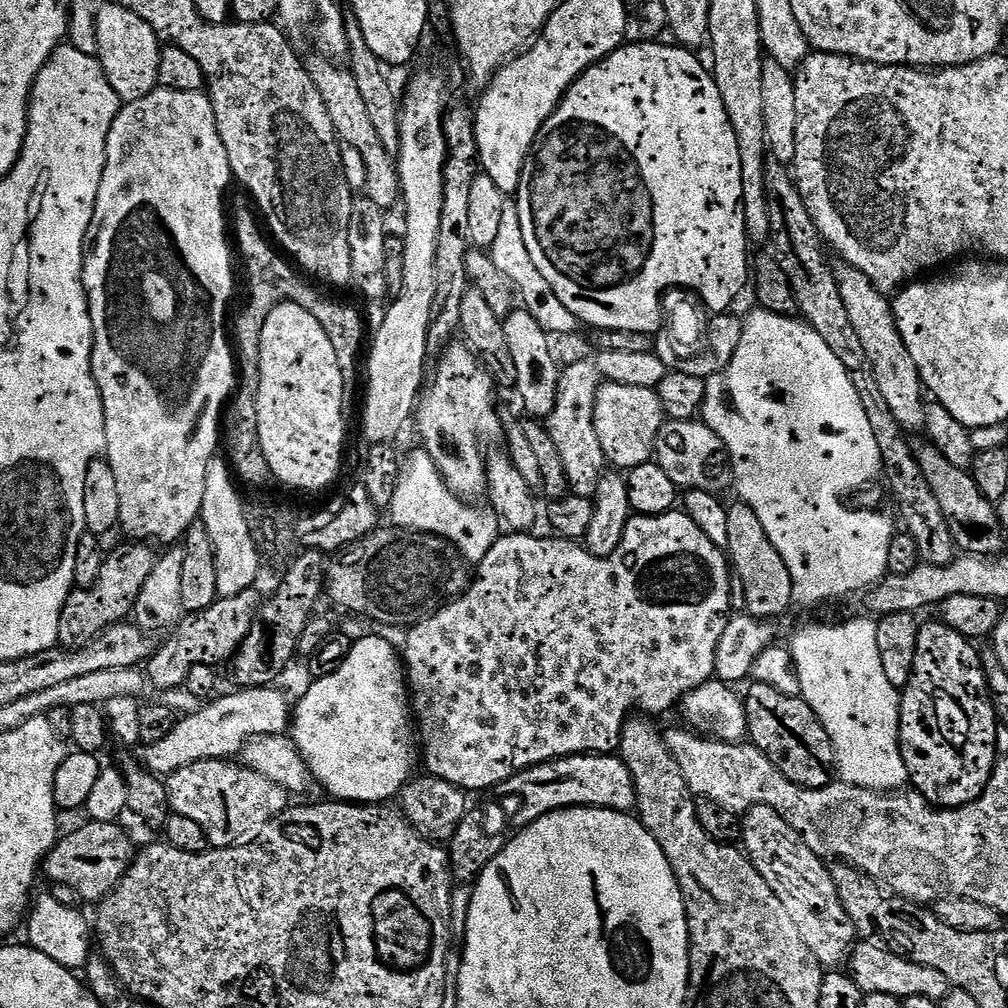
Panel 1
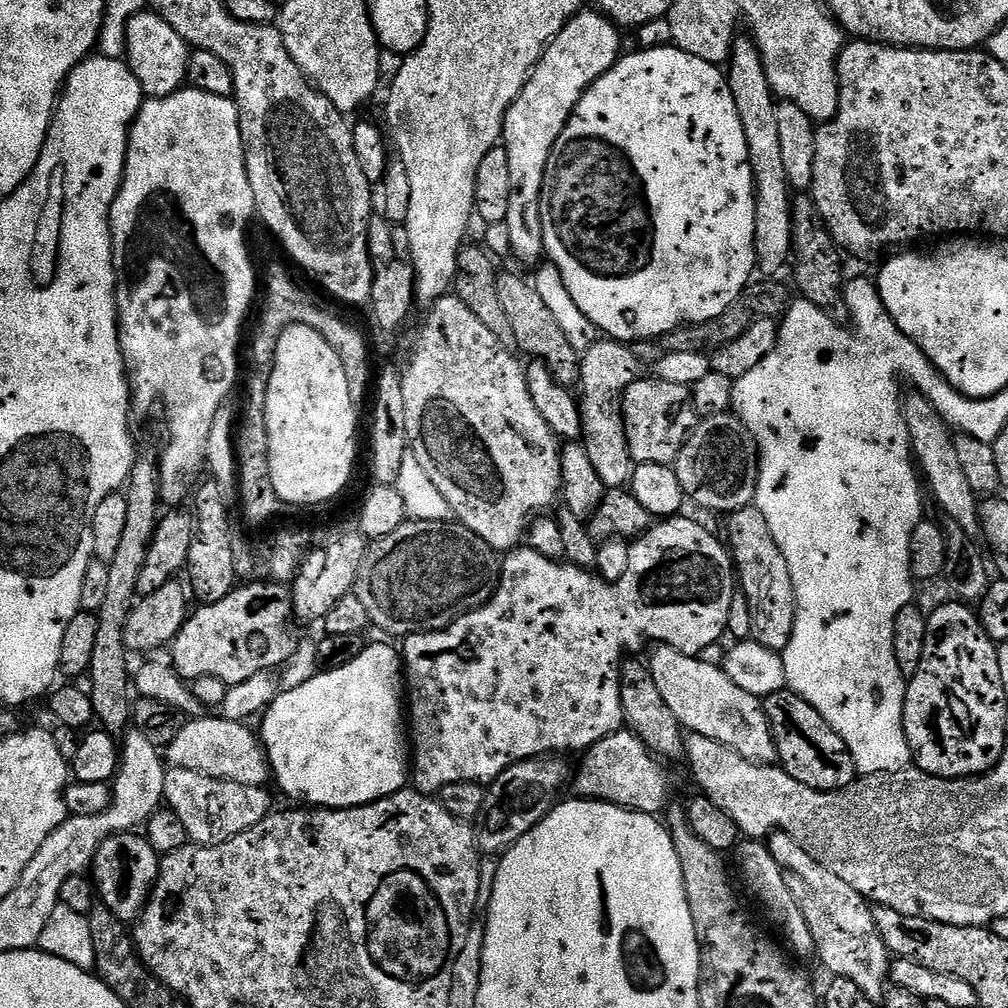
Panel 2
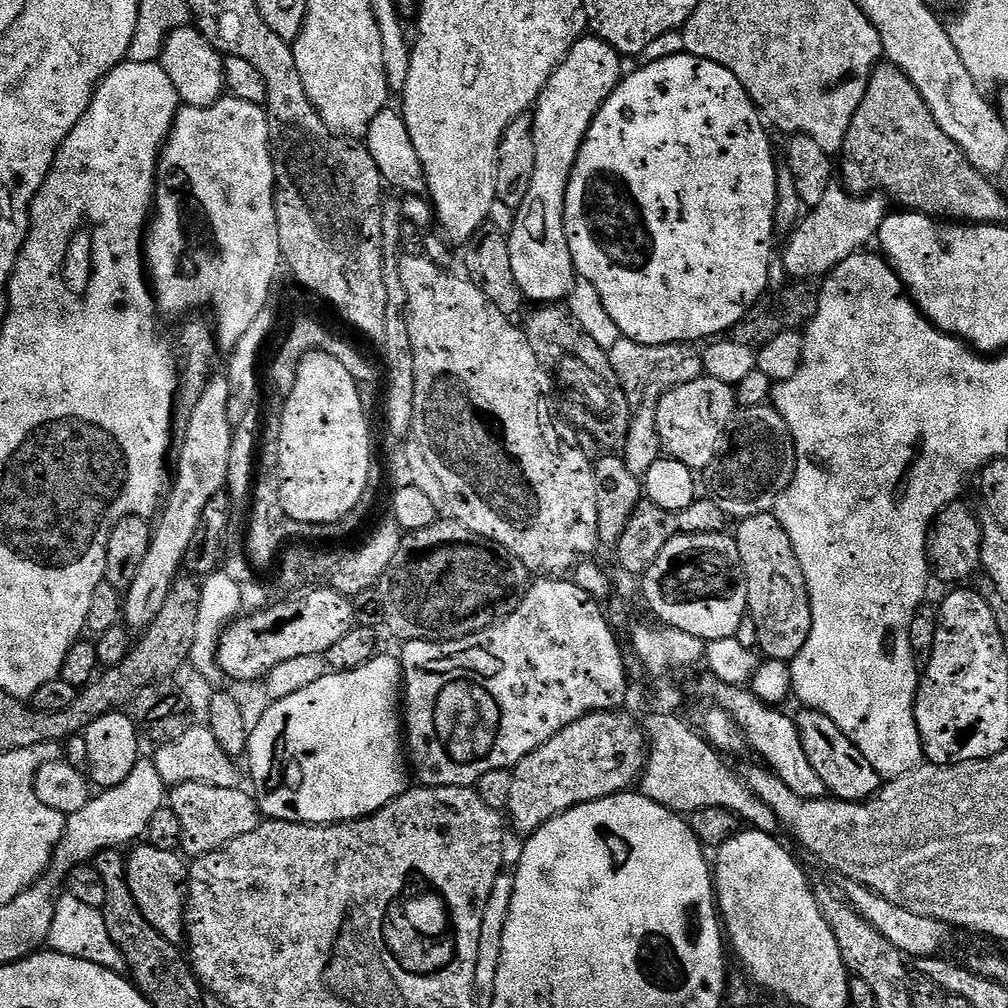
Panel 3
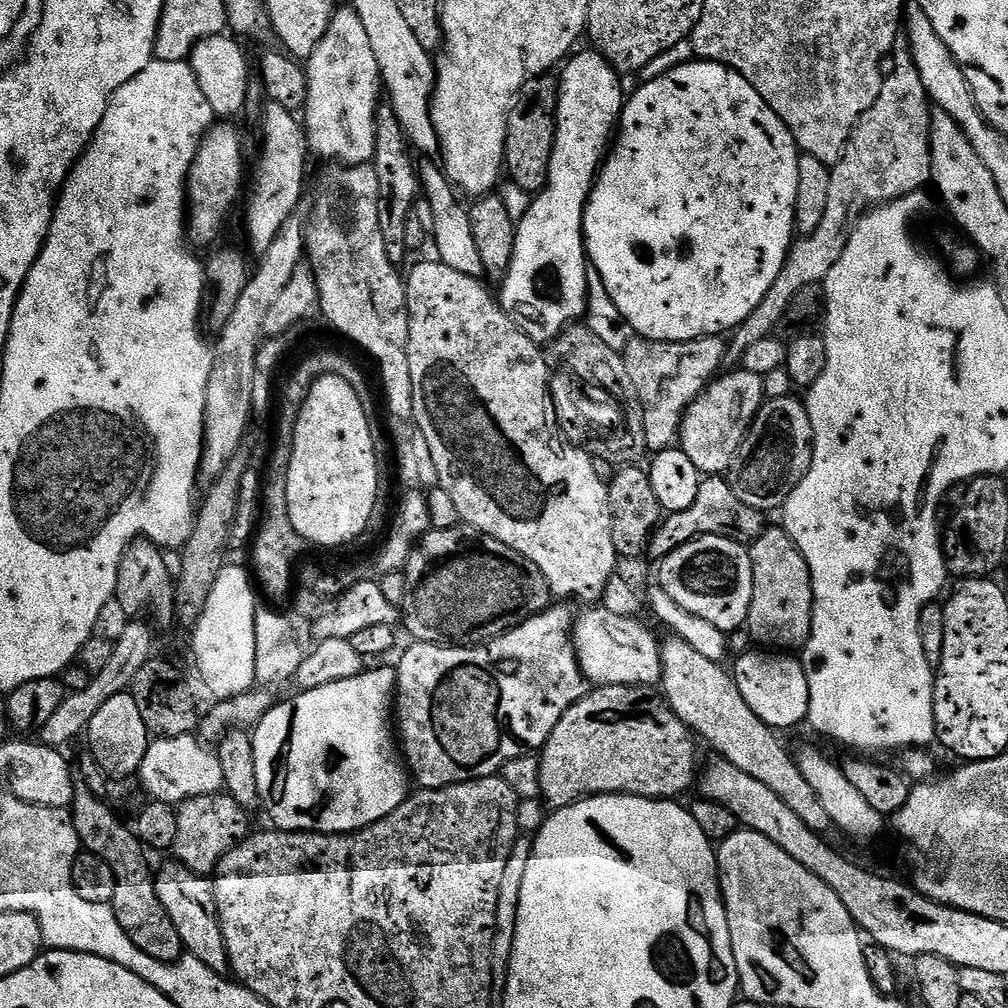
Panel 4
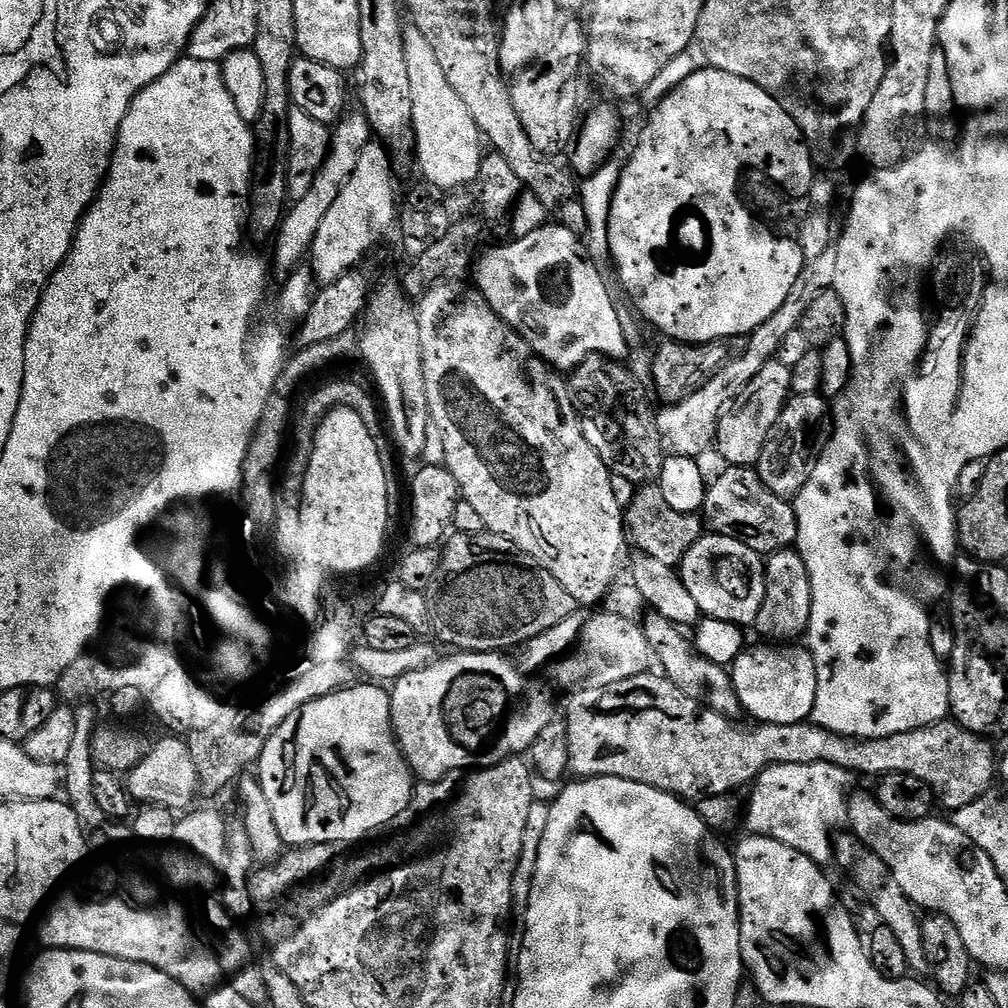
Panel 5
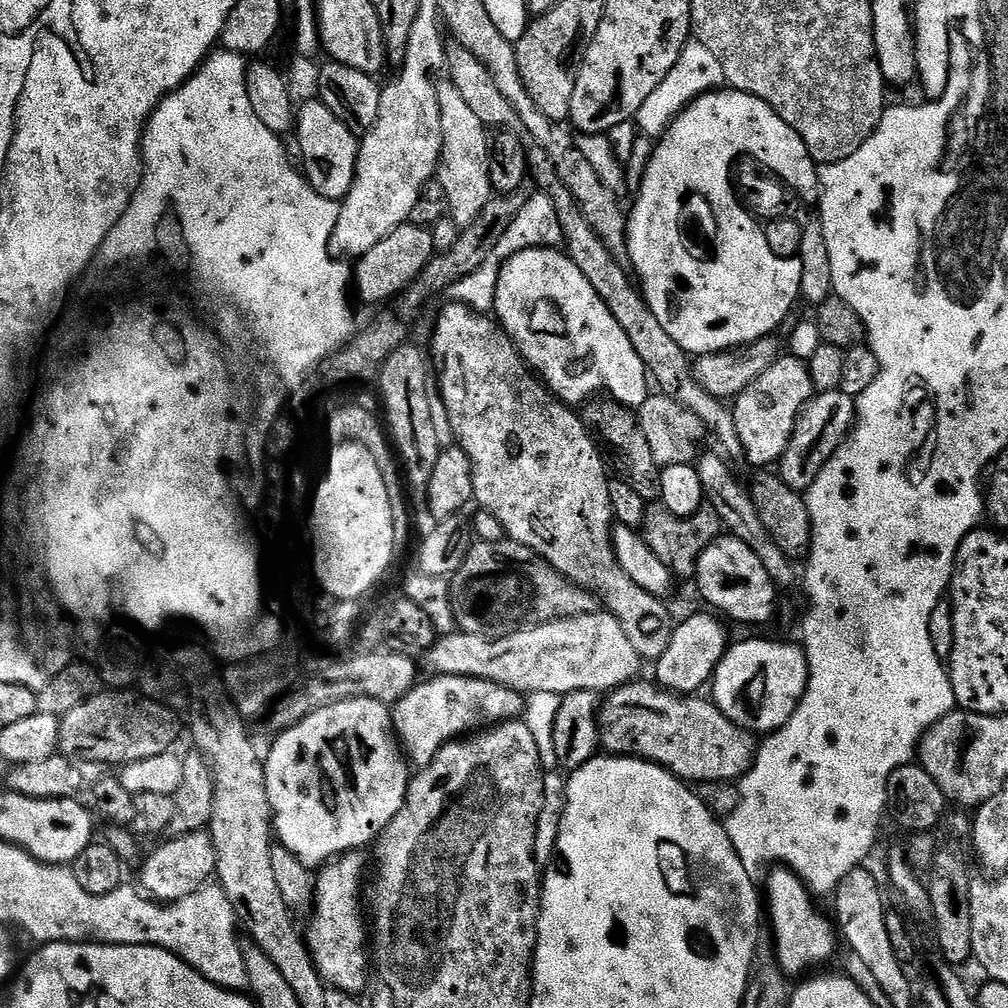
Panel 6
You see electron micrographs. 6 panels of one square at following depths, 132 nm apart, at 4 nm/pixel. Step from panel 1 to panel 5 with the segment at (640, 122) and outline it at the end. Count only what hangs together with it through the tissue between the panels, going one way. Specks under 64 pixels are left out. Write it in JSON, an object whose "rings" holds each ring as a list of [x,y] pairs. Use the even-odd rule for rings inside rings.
{"rings":[[[711,66],[700,69],[699,72],[690,74],[686,82],[682,82],[666,98],[662,98],[660,104],[651,109],[648,116],[648,125],[640,132],[640,141],[632,152],[628,161],[623,161],[621,178],[617,184],[616,192],[613,194],[612,205],[609,208],[609,244],[608,252],[616,263],[616,272],[620,275],[620,284],[632,295],[636,303],[635,311],[641,317],[645,316],[660,332],[665,332],[665,337],[676,342],[686,344],[708,344],[712,340],[731,341],[732,336],[747,338],[755,328],[762,326],[766,318],[774,315],[774,310],[790,298],[790,289],[794,282],[798,282],[798,274],[802,274],[805,266],[804,255],[799,243],[787,244],[780,240],[774,240],[764,228],[757,227],[754,210],[746,208],[746,196],[750,200],[752,190],[756,190],[756,172],[764,172],[766,176],[776,177],[788,188],[789,192],[802,193],[805,189],[810,190],[814,179],[814,161],[812,152],[808,149],[808,143],[800,133],[800,127],[782,110],[780,103],[762,86],[754,86],[754,82],[746,82],[746,78],[738,78],[734,74],[726,74],[722,70]]]}

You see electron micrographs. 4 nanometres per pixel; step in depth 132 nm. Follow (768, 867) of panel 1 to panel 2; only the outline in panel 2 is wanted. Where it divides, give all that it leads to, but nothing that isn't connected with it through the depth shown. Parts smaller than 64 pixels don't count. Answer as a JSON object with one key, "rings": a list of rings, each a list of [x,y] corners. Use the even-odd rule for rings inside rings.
{"rings":[[[773,832],[767,837],[766,843],[774,862],[778,862],[780,869],[786,873],[786,886],[790,886],[790,894],[794,894],[798,902],[806,918],[806,926],[810,926],[810,934],[816,943],[815,953],[820,956],[821,962],[832,971],[833,977],[850,978],[850,982],[855,982],[866,993],[870,1002],[878,1006],[883,1005],[884,994],[890,984],[890,953],[882,934],[878,934],[878,926],[872,917],[869,901],[865,900],[862,894],[858,894],[854,886],[842,882],[838,874],[830,874],[830,870],[826,870],[818,861],[810,858],[810,854],[806,854],[806,850],[802,850],[802,846],[794,842],[790,834]]]}

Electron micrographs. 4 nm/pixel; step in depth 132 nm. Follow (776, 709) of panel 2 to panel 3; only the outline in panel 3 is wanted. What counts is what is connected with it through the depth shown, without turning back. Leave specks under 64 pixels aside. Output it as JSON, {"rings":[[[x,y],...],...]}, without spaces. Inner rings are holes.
{"rings":[[[807,706],[799,709],[794,719],[798,726],[798,738],[802,742],[802,750],[806,750],[806,758],[810,758],[810,766],[822,778],[825,793],[831,794],[837,800],[849,800],[859,804],[861,800],[871,800],[882,787],[882,777],[874,766],[870,766],[868,753],[860,748],[855,739],[846,735],[830,716],[817,712]]]}

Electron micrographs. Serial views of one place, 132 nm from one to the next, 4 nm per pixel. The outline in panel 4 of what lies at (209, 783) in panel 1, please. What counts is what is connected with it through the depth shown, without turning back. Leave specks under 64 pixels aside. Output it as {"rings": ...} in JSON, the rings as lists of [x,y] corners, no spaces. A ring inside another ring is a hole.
{"rings":[[[227,794],[199,796],[185,800],[178,808],[178,838],[174,849],[175,859],[192,872],[215,873],[220,860],[231,848],[249,835],[249,813]]]}

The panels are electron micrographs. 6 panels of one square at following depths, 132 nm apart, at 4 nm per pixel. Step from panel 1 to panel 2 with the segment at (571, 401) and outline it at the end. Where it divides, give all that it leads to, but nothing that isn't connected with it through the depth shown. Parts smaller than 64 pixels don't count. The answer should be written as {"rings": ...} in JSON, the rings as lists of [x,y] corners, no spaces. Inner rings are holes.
{"rings":[[[600,338],[591,349],[583,353],[580,361],[578,403],[583,428],[582,443],[605,489],[625,487],[631,481],[634,467],[624,429],[624,392],[641,379],[642,372],[639,358],[628,348],[631,347],[627,343]]]}

